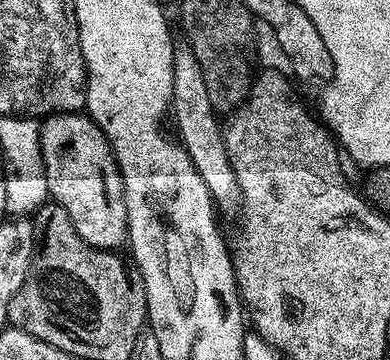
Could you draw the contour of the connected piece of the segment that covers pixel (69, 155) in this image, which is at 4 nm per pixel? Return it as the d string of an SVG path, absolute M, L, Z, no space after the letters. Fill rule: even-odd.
M54 112L48 115L41 122L41 151L50 199L62 206L67 216L71 216L75 232L79 232L79 236L96 250L120 251L129 237L125 189L121 183L121 173L117 171L117 162L113 158L113 149L92 118L81 112Z

